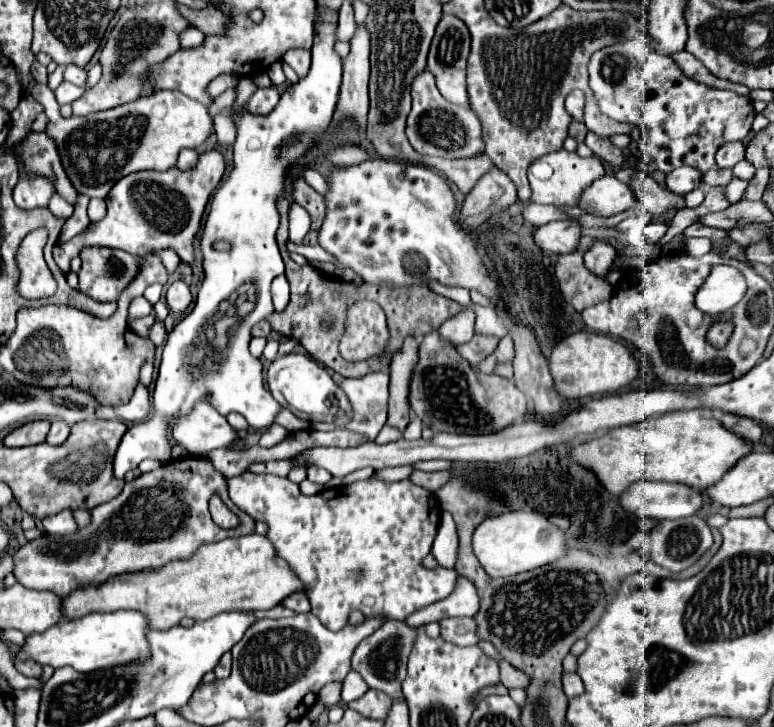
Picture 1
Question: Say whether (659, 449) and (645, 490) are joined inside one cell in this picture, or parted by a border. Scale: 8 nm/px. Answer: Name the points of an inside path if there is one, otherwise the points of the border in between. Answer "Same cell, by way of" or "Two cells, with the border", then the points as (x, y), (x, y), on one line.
Two cells, with the border (619, 496), (624, 494), (624, 491), (628, 490), (629, 486), (640, 481), (683, 483), (704, 493)

